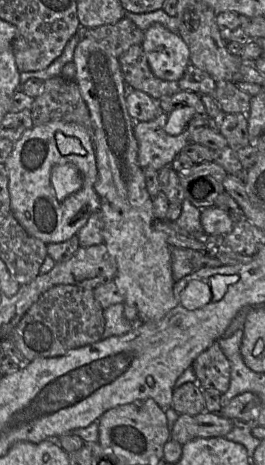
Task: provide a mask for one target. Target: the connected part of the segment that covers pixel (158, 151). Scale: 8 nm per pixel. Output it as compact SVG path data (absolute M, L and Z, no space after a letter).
M186 109L160 112L148 122L136 122L134 135L138 143L138 163L142 169L160 170L171 166L180 151L190 144L191 128Z

